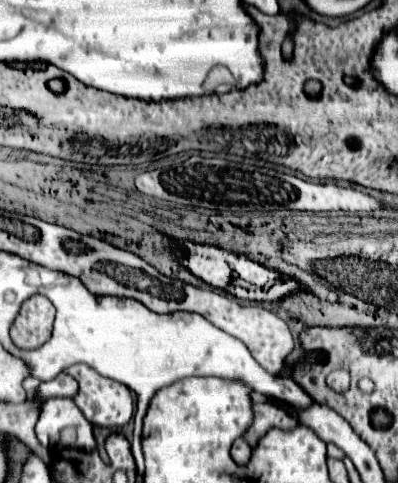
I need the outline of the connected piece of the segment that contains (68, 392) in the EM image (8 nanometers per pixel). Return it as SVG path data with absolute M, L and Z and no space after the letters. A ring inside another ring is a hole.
M60 373L56 379L40 383L34 399L44 403L50 397L70 397L72 399L72 395L76 395L76 393L78 393L78 381L66 373Z

